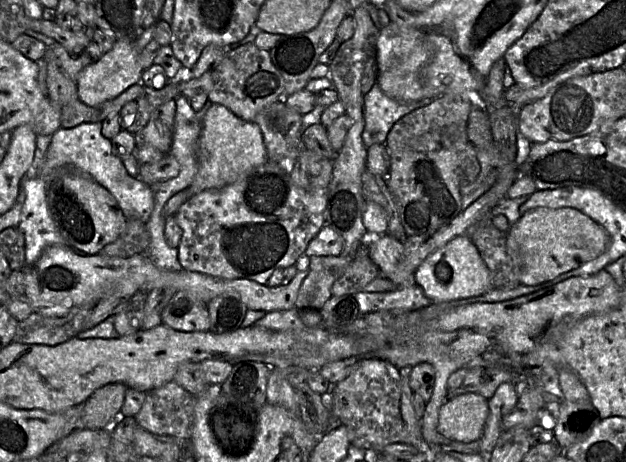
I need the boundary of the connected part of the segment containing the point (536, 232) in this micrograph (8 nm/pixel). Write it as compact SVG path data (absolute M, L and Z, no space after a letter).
M538 207L524 213L507 232L507 254L520 285L537 285L576 269L608 247L610 235L581 211Z

